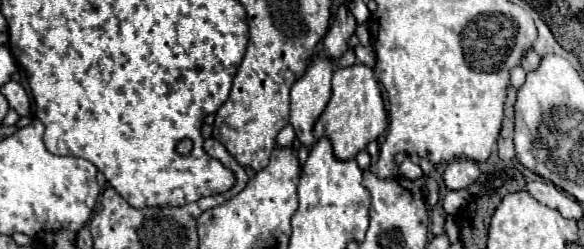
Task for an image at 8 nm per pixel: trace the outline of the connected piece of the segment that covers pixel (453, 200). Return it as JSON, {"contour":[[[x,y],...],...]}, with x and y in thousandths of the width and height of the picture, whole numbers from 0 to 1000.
{"contour":[[[774,763],[760,787],[757,827],[764,843],[764,859],[784,859],[805,803],[805,779],[798,763]]]}

